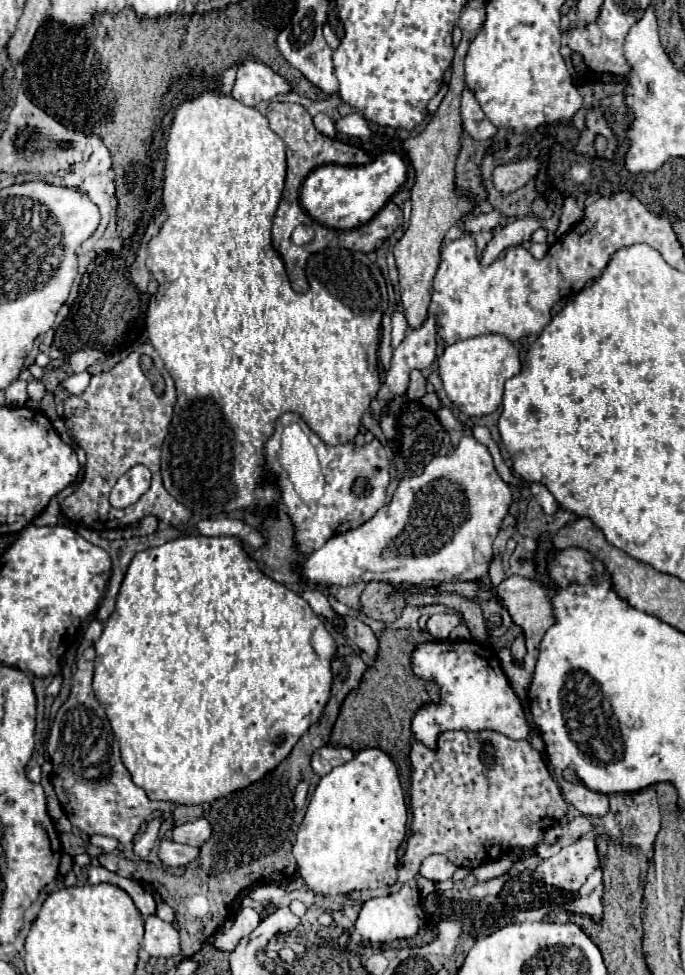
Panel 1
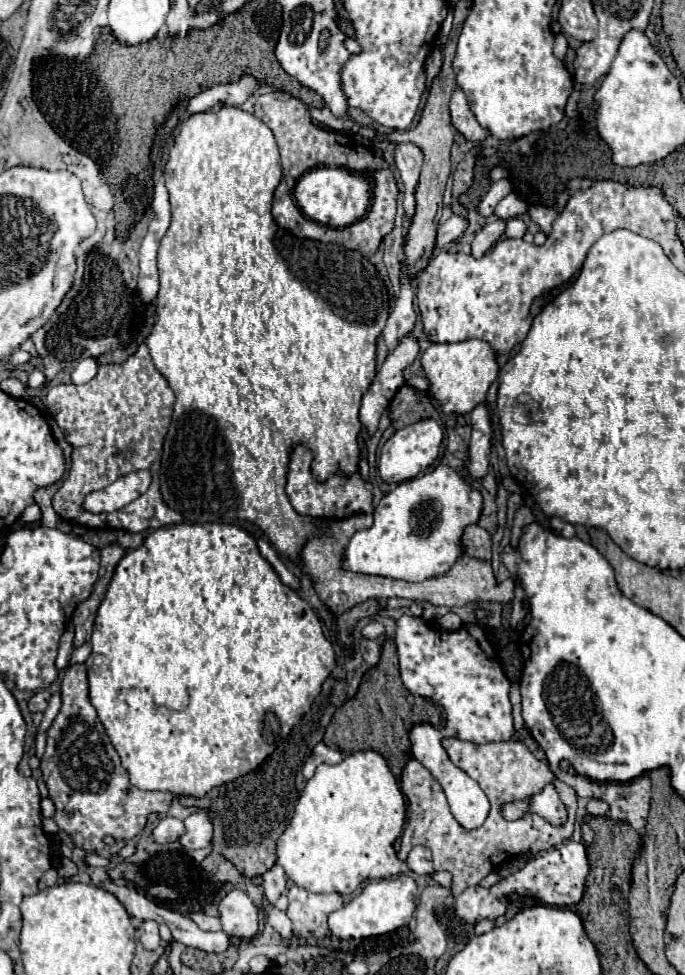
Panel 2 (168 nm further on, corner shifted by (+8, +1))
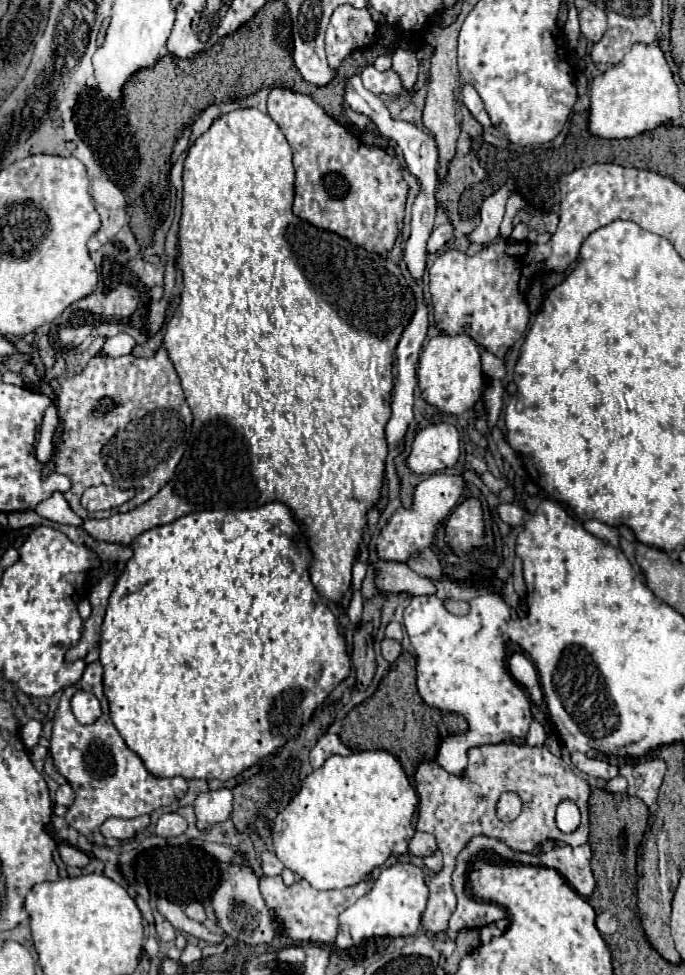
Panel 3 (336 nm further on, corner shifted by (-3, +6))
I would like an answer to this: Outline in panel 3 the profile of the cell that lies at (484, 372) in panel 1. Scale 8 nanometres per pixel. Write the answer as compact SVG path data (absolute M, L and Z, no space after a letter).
M439 334L429 340L419 360L419 388L421 396L447 414L463 414L475 406L483 394L483 370L481 370L481 348L479 344L461 334L445 336Z

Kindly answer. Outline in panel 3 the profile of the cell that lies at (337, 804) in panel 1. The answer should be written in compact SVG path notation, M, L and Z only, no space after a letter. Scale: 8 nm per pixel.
M365 750L351 756L331 756L321 768L307 776L301 792L275 818L271 842L277 858L285 864L285 868L299 874L313 888L335 890L355 886L375 868L381 868L391 854L409 854L409 840L415 834L411 820L417 802L419 798L393 754L385 750Z

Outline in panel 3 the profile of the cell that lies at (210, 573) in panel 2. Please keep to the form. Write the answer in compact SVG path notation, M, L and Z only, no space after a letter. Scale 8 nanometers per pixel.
M273 502L273 504L265 504L261 508L253 508L253 510L207 510L207 512L195 512L195 514L187 514L187 516L181 516L177 520L173 520L171 524L163 524L163 526L157 526L155 530L151 532L143 532L141 536L137 536L135 544L133 544L133 556L129 558L125 570L121 572L117 584L115 584L115 590L111 592L111 598L109 598L109 606L107 606L107 614L103 618L103 626L101 626L101 642L99 642L99 650L101 650L101 664L103 664L103 692L105 692L105 698L109 700L109 716L111 716L111 722L115 724L115 728L119 730L119 734L123 736L123 740L127 742L127 746L143 760L145 768L149 770L149 774L157 776L157 778L175 778L175 776L181 776L185 780L221 780L221 782L227 782L229 778L241 774L243 770L251 768L257 760L277 752L285 742L289 742L297 732L299 732L299 716L297 712L301 714L301 704L303 704L303 696L307 696L309 692L313 690L321 690L321 704L323 700L339 686L339 682L343 682L349 672L351 672L351 660L349 660L349 654L347 654L347 646L345 646L345 640L343 636L339 634L339 628L337 628L337 618L333 616L333 612L321 604L319 600L319 594L315 592L311 580L309 580L309 562L311 562L311 554L307 548L301 546L303 542L303 536L301 536L301 526L299 522L293 518L293 514L289 512L289 508L285 504L279 504L279 502Z

